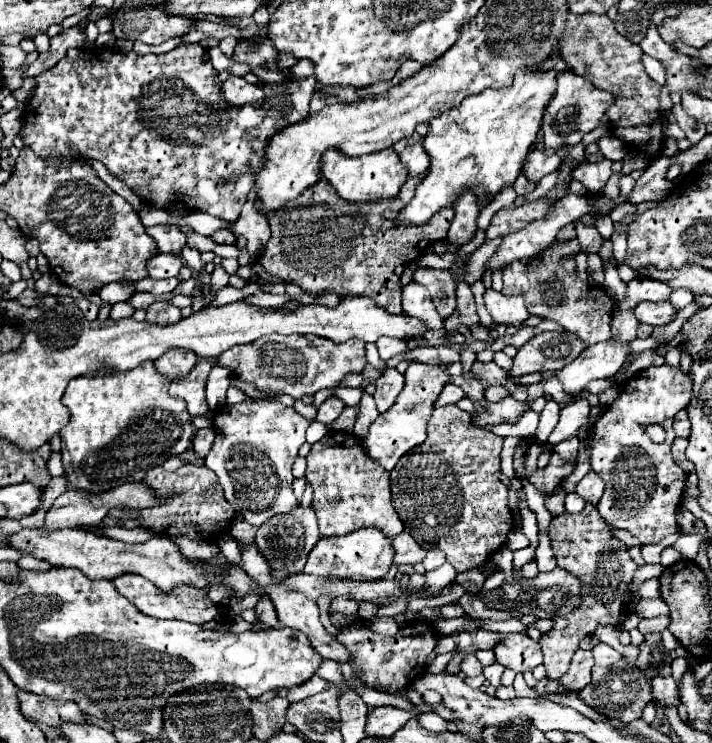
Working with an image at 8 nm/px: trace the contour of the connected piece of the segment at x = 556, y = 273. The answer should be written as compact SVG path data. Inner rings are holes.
M577 239L555 241L549 249L537 255L537 271L527 271L529 259L515 259L503 271L503 295L523 295L529 315L551 319L563 329L581 337L587 345L611 339L611 319L615 301L599 285L585 283L577 277L577 265L573 255L581 251Z

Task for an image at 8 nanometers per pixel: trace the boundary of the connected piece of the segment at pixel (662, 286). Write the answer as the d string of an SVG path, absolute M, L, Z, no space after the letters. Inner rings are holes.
M635 277L633 281L627 283L627 299L617 305L617 313L619 311L633 311L633 307L645 299L653 299L653 301L659 301L659 299L667 299L671 295L671 287L667 283L661 283L661 281L653 281L649 277Z

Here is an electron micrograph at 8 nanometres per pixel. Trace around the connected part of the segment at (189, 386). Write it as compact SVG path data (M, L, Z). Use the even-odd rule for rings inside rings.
M197 359L189 375L181 379L173 379L169 387L169 393L173 397L181 397L183 401L187 401L187 411L193 417L209 413L209 405L205 401L205 381L215 363L217 363L215 359Z

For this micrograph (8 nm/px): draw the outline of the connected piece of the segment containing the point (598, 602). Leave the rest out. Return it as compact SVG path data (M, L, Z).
M587 503L587 507L577 513L563 513L553 517L549 525L553 553L557 565L565 571L571 571L581 579L581 607L565 617L555 619L553 631L545 633L539 643L543 649L543 665L547 667L547 679L559 679L567 673L573 653L579 649L583 637L591 635L597 625L611 623L621 625L627 617L623 605L623 593L629 589L633 573L637 569L635 561L629 555L629 549L611 533L613 527L599 515L597 507Z

